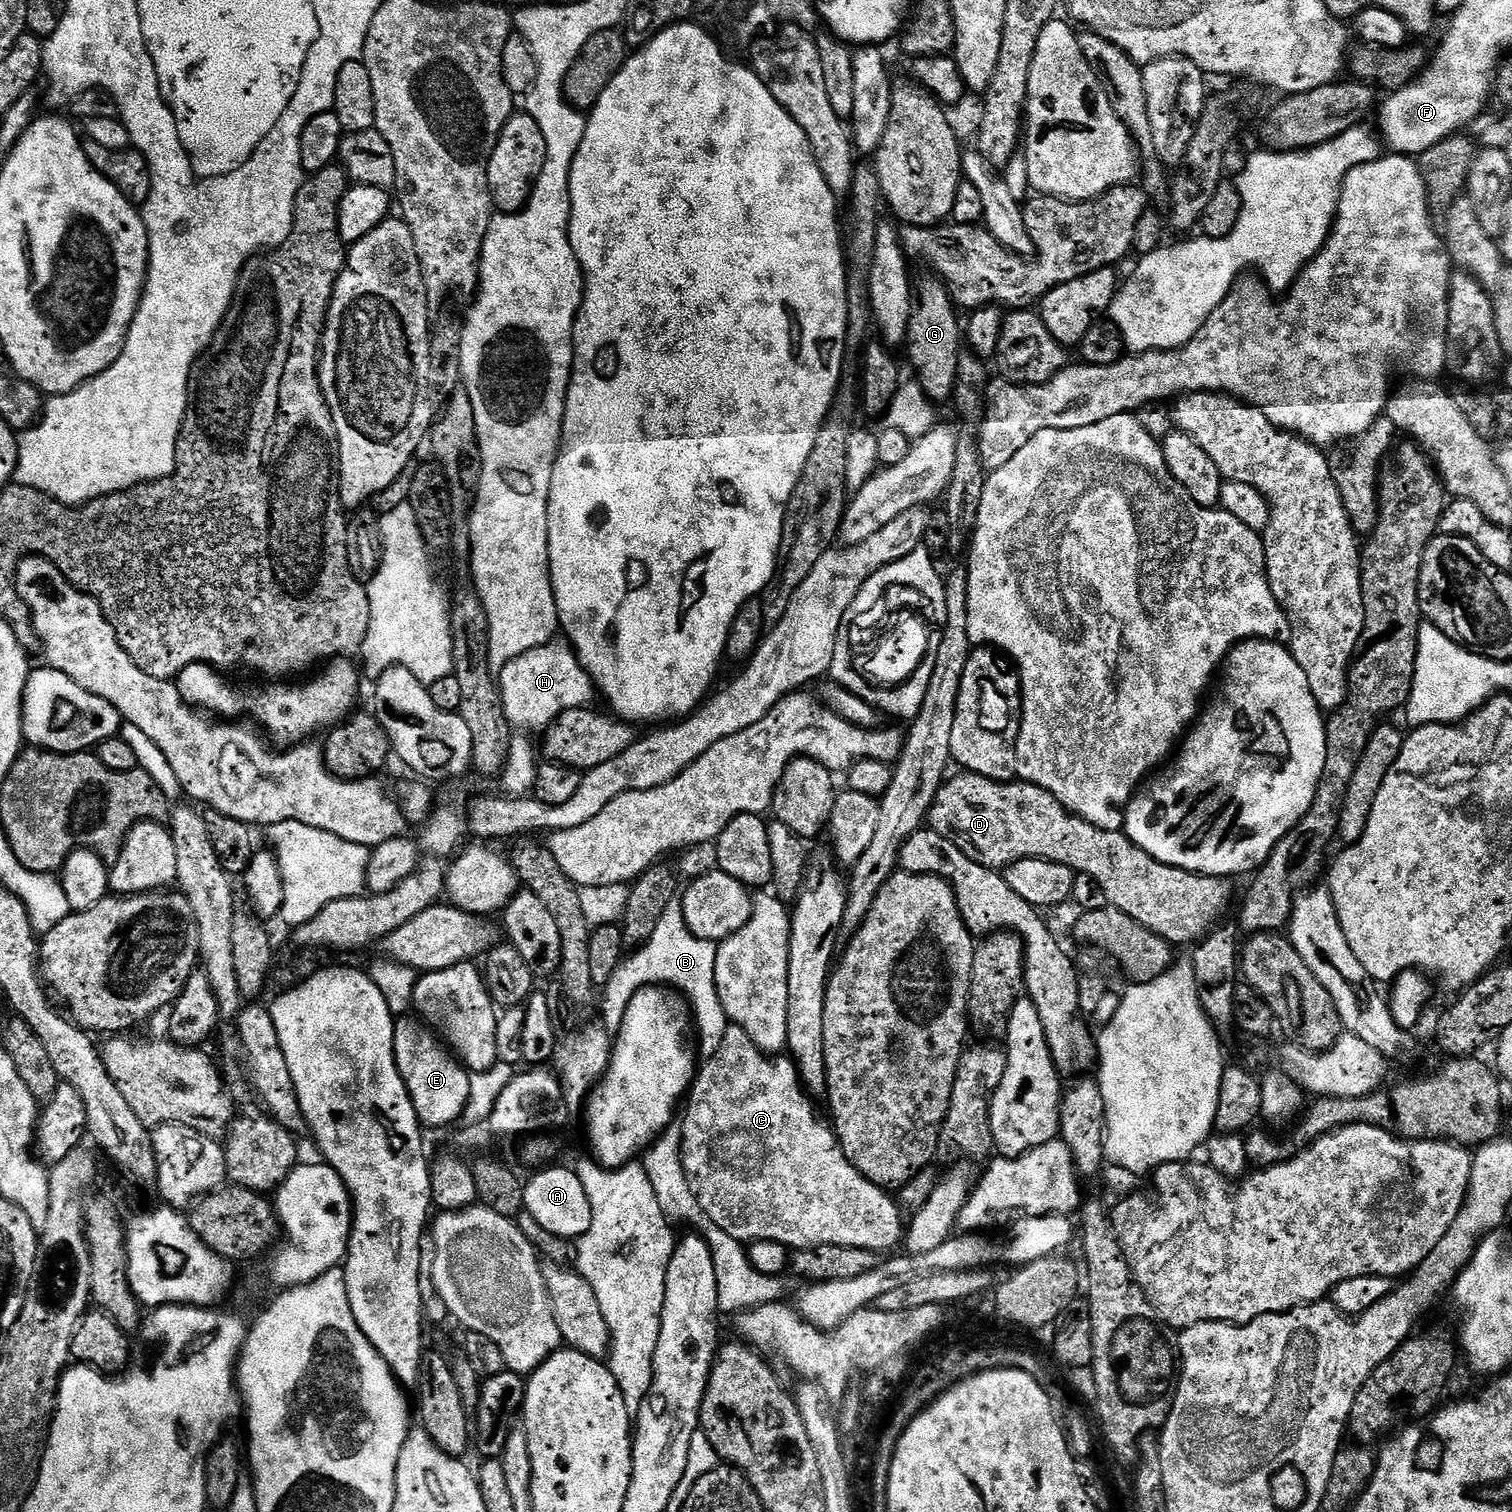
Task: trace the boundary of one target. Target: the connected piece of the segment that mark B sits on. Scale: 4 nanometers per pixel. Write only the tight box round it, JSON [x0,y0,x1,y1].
[600,902,729,1053]

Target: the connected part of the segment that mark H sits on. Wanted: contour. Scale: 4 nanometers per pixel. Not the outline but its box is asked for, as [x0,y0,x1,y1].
[498,642,594,733]

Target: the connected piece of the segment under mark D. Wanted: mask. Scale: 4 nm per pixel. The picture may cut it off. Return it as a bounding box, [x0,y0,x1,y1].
[926,770,1232,946]

